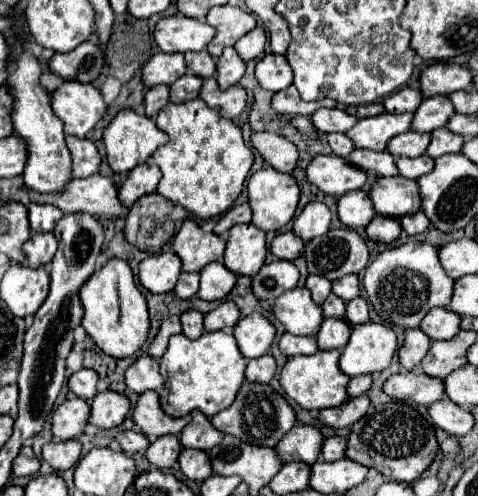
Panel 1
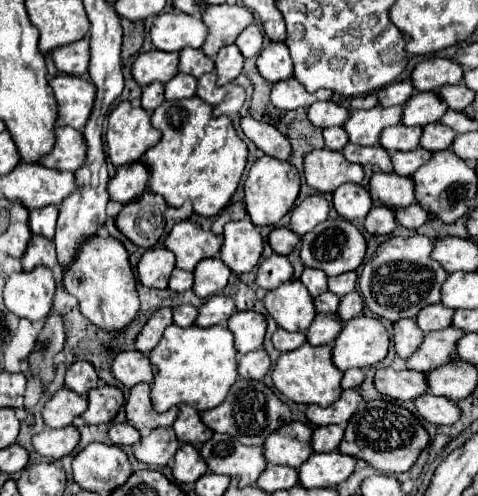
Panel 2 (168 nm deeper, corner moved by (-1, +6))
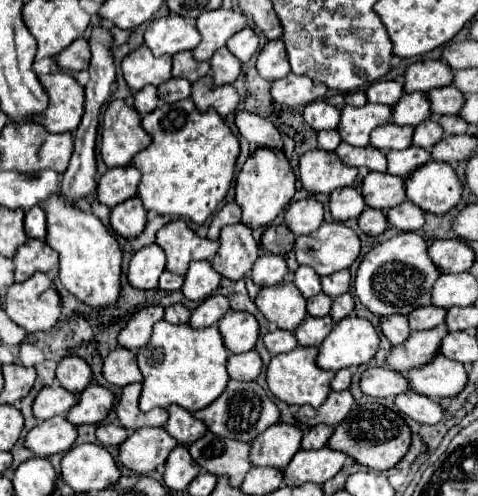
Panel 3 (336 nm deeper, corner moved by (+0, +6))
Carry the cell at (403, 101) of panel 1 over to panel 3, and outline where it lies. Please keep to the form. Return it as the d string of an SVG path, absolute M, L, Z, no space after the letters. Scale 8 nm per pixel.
M379 80L367 88L367 100L377 104L393 106L401 96L403 96L403 84L395 80Z

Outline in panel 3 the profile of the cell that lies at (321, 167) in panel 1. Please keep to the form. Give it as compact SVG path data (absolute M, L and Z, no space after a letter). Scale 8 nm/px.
M311 150L299 160L299 178L311 194L331 194L337 188L351 186L357 170L345 166L335 152Z

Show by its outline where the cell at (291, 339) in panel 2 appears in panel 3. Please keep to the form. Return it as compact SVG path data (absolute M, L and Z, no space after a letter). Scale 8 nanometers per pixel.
M281 328L267 332L263 336L263 342L265 342L265 346L271 354L283 354L283 352L289 352L297 346L297 338L293 336L293 332L287 332L287 330L281 330Z

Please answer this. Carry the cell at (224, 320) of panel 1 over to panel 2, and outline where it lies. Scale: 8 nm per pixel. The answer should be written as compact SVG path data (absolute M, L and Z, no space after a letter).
M218 294L218 296L212 296L200 310L198 310L198 316L196 316L196 326L200 328L208 328L208 326L216 326L216 324L226 324L226 320L230 318L230 314L236 310L234 306L234 300L224 296L224 294Z

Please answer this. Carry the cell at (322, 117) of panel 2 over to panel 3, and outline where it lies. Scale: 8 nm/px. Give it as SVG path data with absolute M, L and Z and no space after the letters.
M325 100L311 102L303 112L305 122L315 130L333 130L339 126L339 110Z

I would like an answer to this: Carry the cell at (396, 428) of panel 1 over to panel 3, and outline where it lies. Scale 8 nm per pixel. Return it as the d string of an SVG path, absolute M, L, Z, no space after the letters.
M367 402L367 404L355 406L349 412L349 416L335 428L327 446L331 450L341 450L341 452L349 454L359 464L363 464L371 470L385 472L385 470L395 468L407 454L407 450L411 446L411 428L407 426L405 418L399 412L395 412L383 404L377 404L377 402Z

